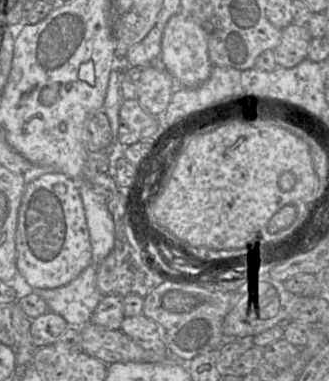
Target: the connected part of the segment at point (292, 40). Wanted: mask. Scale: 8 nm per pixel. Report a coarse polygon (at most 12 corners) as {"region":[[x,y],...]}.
{"region":[[307,26],[284,28],[274,50],[278,66],[293,68],[307,58]]}

